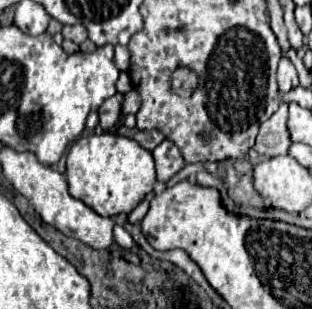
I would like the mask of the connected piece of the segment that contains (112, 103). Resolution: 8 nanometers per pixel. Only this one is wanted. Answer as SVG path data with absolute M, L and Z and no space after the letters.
M120 93L112 95L110 99L106 99L100 105L100 109L98 109L98 113L100 113L100 125L104 129L110 129L110 127L114 127L118 123L118 119L120 119L120 107L122 107L122 95Z

